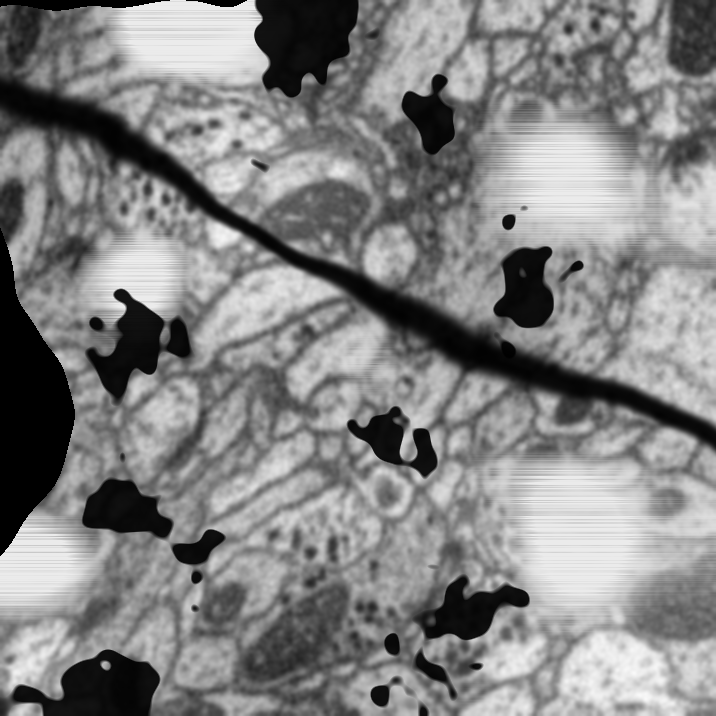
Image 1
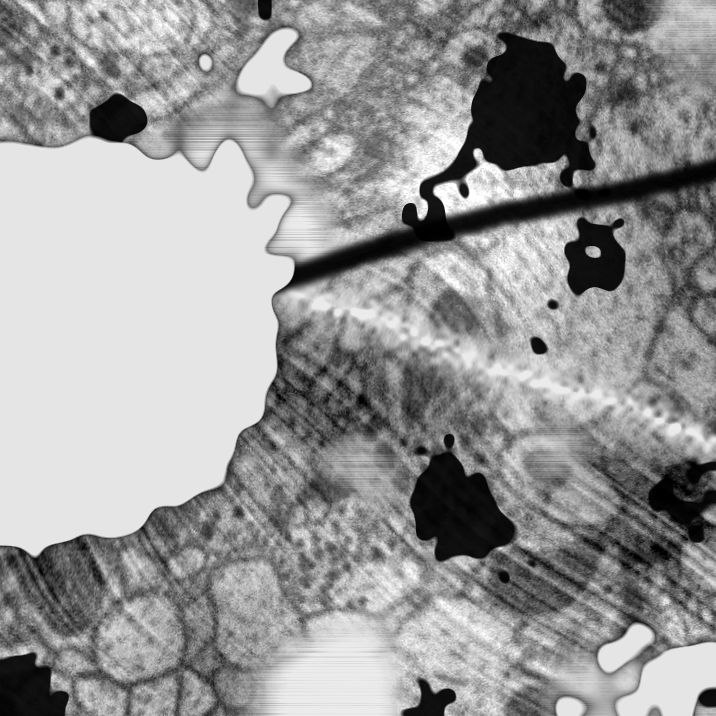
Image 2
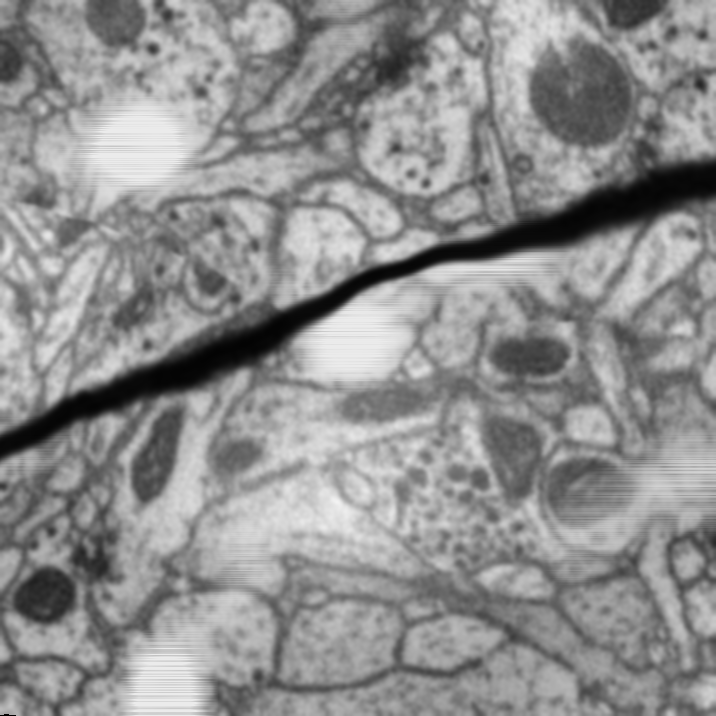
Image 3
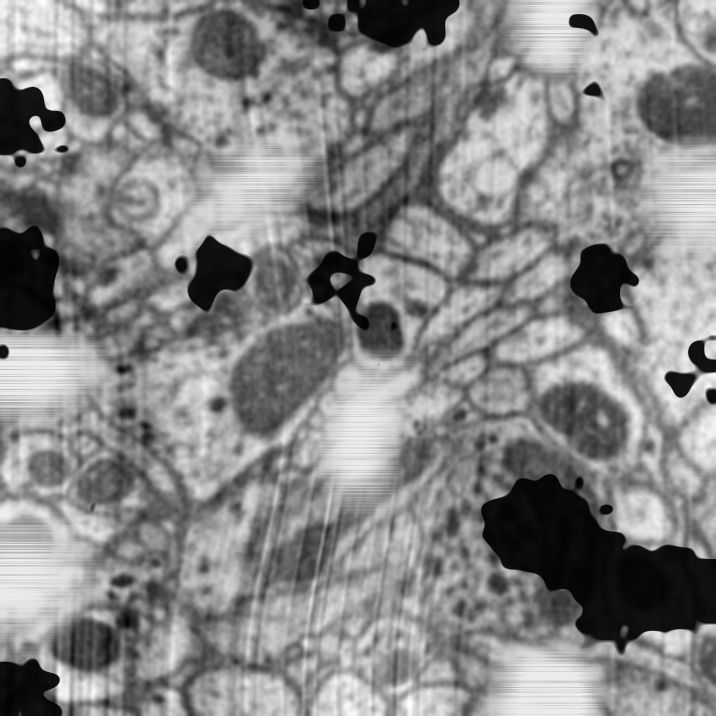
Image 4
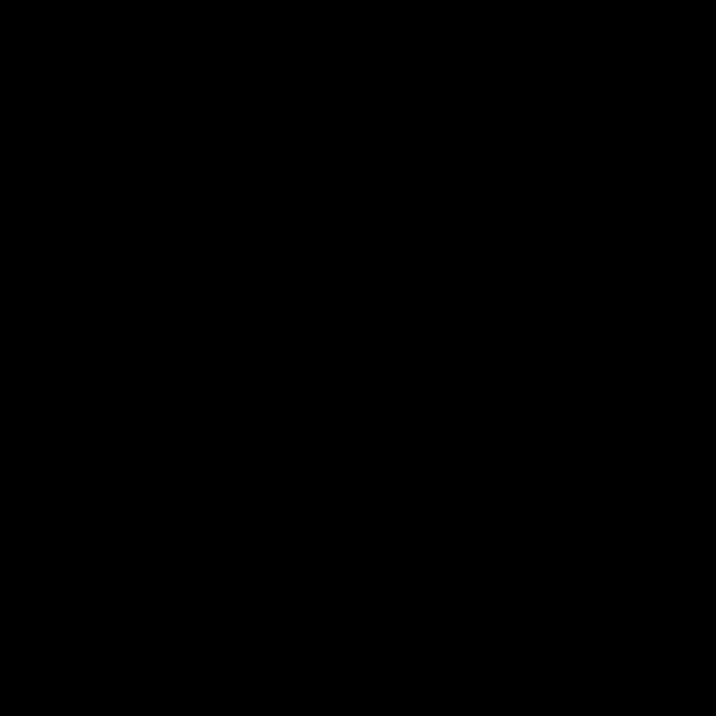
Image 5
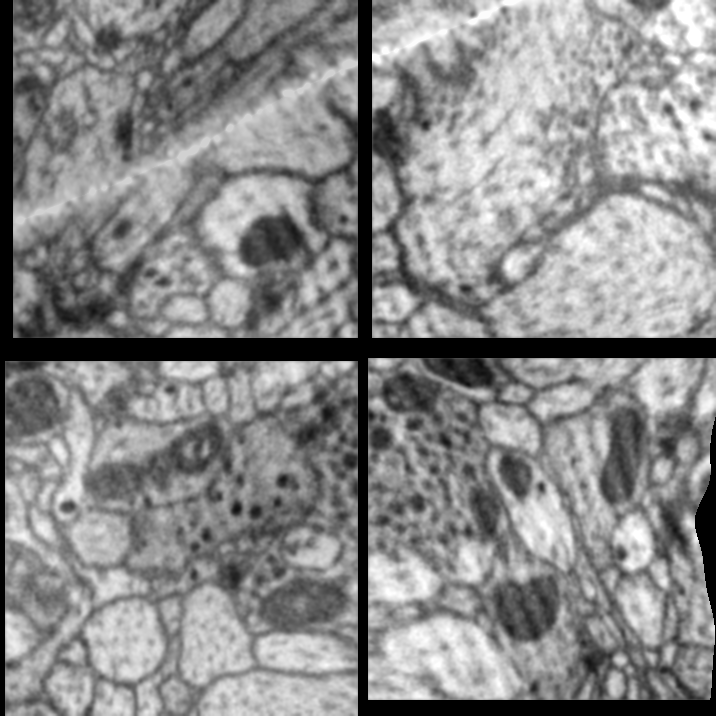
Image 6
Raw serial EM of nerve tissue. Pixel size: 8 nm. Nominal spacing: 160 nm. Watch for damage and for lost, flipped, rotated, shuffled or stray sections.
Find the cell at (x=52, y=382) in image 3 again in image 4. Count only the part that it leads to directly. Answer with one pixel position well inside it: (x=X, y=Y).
(x=121, y=342)

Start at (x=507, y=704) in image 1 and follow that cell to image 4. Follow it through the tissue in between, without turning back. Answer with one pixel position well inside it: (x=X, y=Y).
(x=438, y=706)

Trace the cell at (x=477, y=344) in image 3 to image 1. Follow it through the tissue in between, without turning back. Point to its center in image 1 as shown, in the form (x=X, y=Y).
(x=498, y=427)

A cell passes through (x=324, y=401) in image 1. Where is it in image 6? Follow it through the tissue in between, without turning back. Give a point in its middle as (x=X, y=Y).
(x=184, y=309)

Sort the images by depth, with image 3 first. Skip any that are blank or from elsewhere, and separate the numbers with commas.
3, 4, 6, 2, 1

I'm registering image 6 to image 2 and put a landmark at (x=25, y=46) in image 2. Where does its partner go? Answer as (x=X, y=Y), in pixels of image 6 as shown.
(x=46, y=35)

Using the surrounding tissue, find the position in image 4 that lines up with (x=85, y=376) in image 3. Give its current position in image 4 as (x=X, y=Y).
(x=132, y=378)

